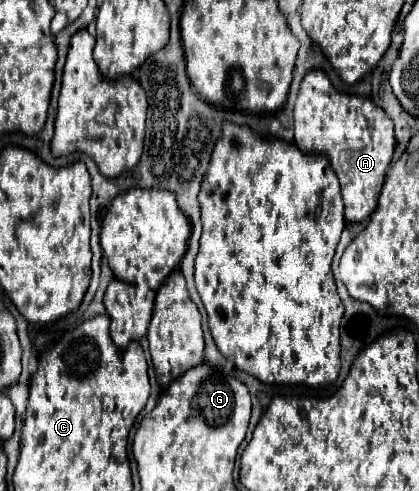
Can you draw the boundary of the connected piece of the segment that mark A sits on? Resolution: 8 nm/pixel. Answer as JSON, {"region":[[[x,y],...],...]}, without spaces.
{"region":[[[322,70],[306,72],[306,76],[300,84],[296,106],[294,106],[294,144],[304,154],[320,154],[320,156],[326,156],[330,160],[330,166],[340,180],[342,200],[344,200],[344,208],[346,208],[344,210],[346,222],[362,222],[362,220],[370,218],[370,214],[376,210],[378,194],[382,190],[384,176],[386,176],[386,170],[390,166],[394,146],[396,146],[392,130],[394,130],[392,120],[370,98],[350,96],[350,94],[338,92],[330,84],[328,76]]]}

